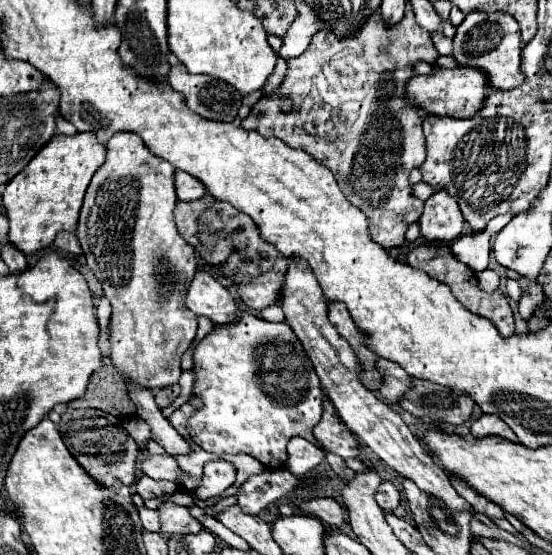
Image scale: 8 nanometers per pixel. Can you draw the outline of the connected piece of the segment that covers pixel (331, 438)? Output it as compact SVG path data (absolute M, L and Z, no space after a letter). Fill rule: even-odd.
M324 399L324 413L320 423L314 427L314 437L322 441L328 451L340 455L342 459L354 457L362 461L354 433L338 419L338 413L334 411L334 405L330 403L330 399Z

